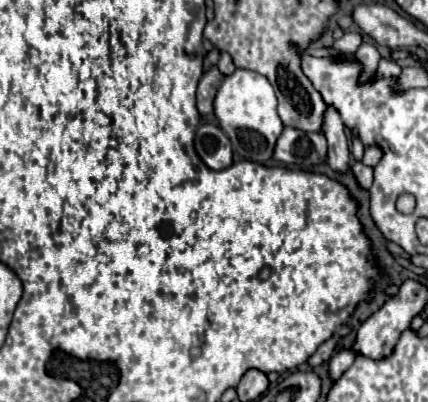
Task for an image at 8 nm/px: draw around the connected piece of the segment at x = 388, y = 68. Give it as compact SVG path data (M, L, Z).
M381 58L376 72L376 79L399 76L401 70L401 67L395 61L390 58Z

